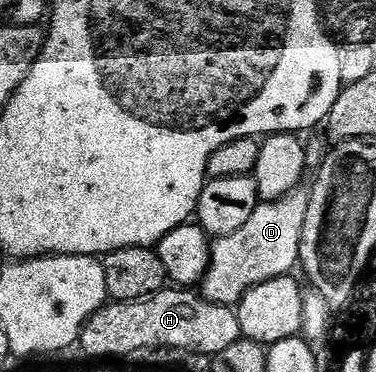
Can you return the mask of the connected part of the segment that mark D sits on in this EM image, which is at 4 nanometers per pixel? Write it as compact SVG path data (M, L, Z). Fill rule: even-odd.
M306 188L294 190L278 202L262 202L256 208L256 212L252 212L248 224L244 224L244 228L240 228L240 232L232 232L232 236L217 239L210 248L210 267L206 269L206 275L203 276L200 283L202 297L216 304L237 307L240 299L252 288L273 278L287 277L293 271L290 269L293 266L295 269L300 262L298 253L302 243L304 220L308 216L309 203L310 191Z

